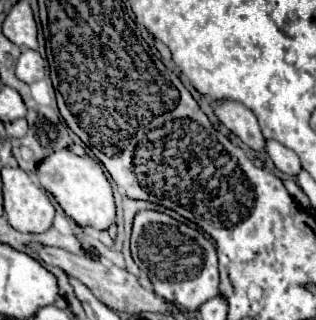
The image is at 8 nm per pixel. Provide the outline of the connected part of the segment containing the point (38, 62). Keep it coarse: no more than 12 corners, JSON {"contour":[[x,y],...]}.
{"contour":[[22,50],[16,76],[22,82],[44,78],[44,60],[36,50]]}

